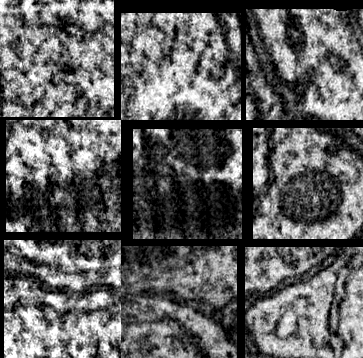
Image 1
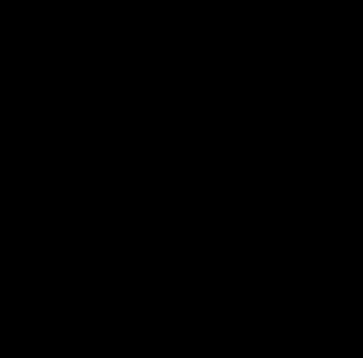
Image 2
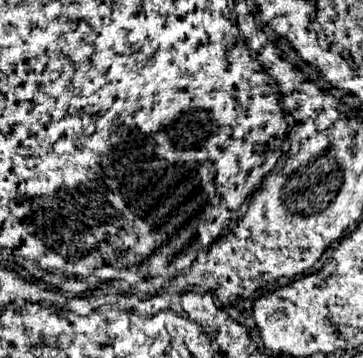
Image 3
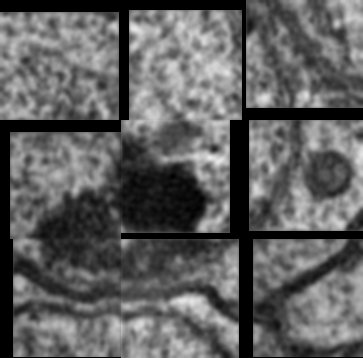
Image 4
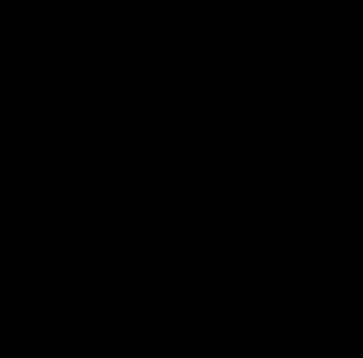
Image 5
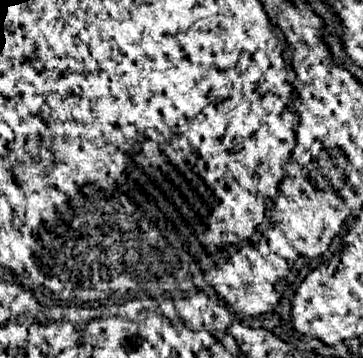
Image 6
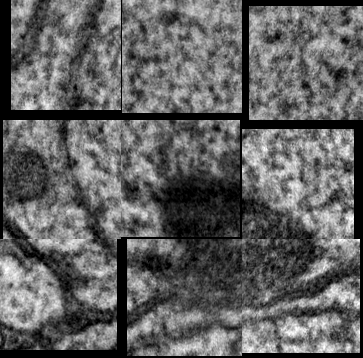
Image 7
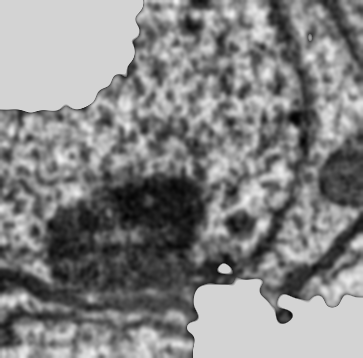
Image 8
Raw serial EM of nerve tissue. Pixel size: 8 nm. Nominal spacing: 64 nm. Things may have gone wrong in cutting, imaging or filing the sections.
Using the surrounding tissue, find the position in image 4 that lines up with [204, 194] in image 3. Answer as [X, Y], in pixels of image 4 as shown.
[200, 192]

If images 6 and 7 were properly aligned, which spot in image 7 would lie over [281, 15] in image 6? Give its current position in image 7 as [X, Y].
[98, 0]

